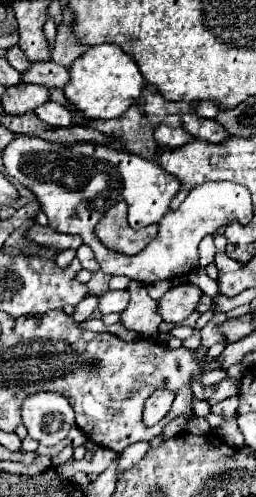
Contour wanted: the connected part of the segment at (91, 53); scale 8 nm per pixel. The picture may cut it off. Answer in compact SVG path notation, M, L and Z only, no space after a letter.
M117 45L91 47L73 63L69 73L71 81L63 93L87 119L113 119L123 115L139 99L145 87L145 77L141 75L137 61Z

